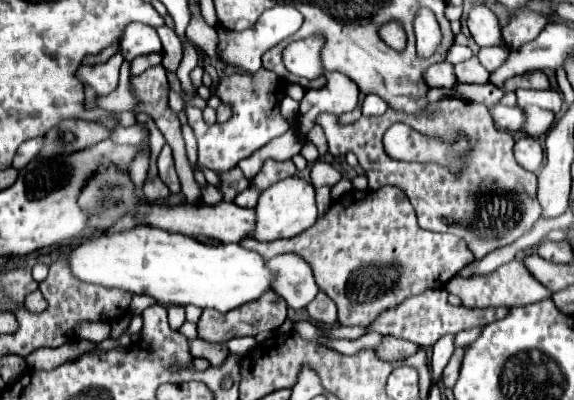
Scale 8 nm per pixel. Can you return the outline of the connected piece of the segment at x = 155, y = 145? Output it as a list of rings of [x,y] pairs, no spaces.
[[[139,113],[136,116],[138,121],[142,121],[147,125],[149,130],[149,141],[150,141],[150,163],[149,163],[149,170],[148,170],[148,177],[152,178],[158,174],[157,169],[157,158],[159,153],[161,152],[163,146],[166,144],[166,141],[162,135],[162,133],[157,128],[153,119],[144,113]]]

